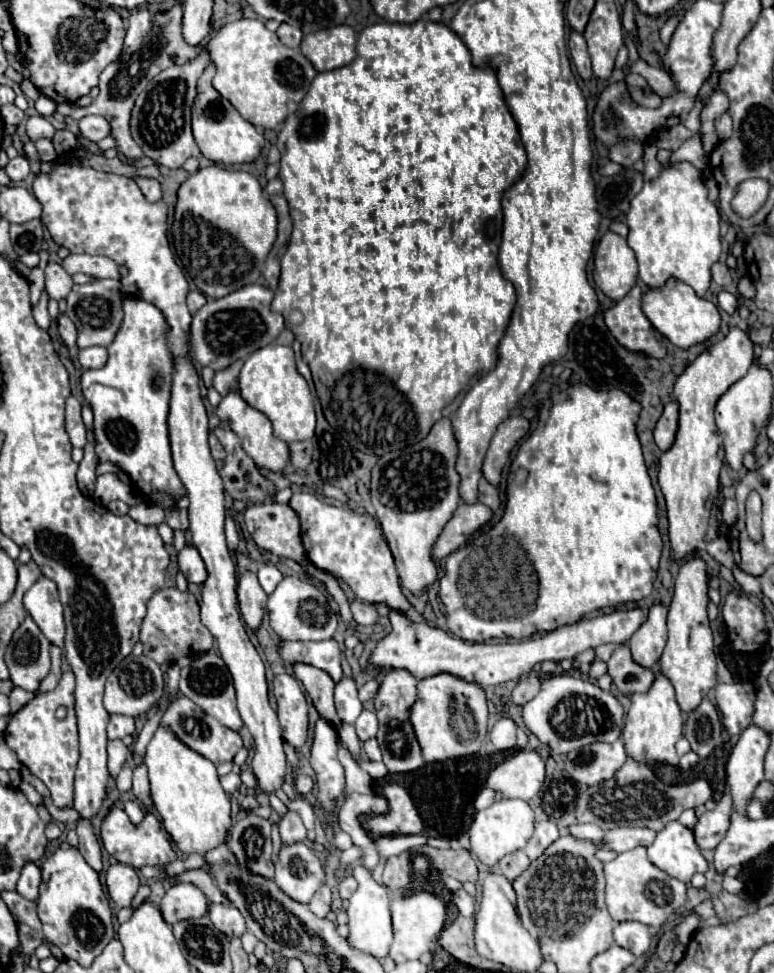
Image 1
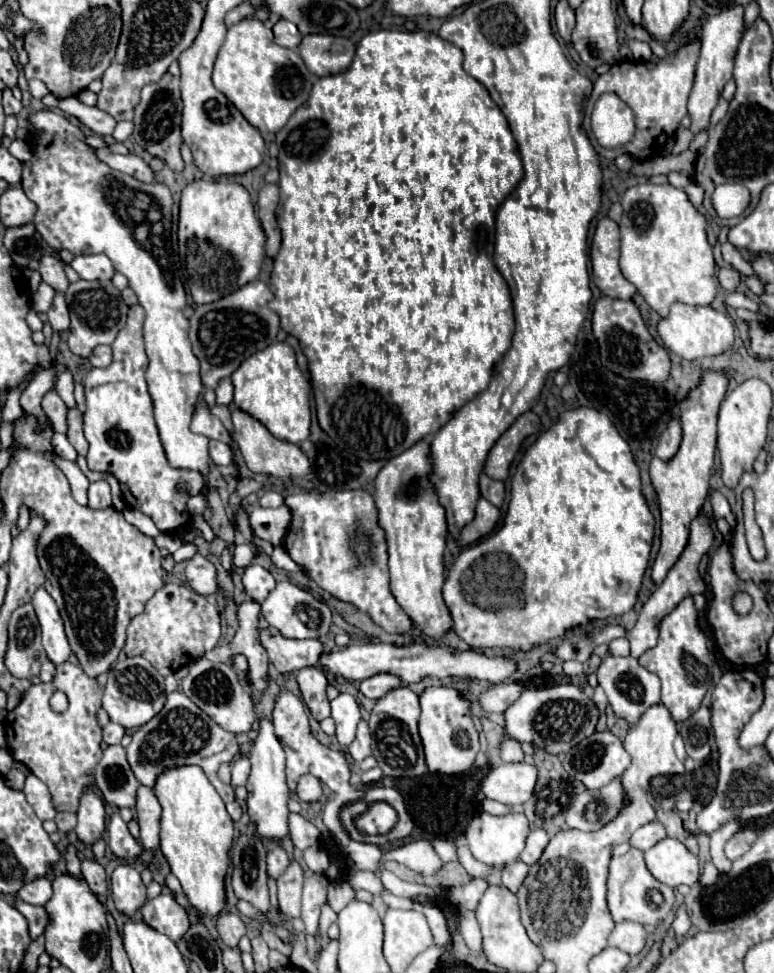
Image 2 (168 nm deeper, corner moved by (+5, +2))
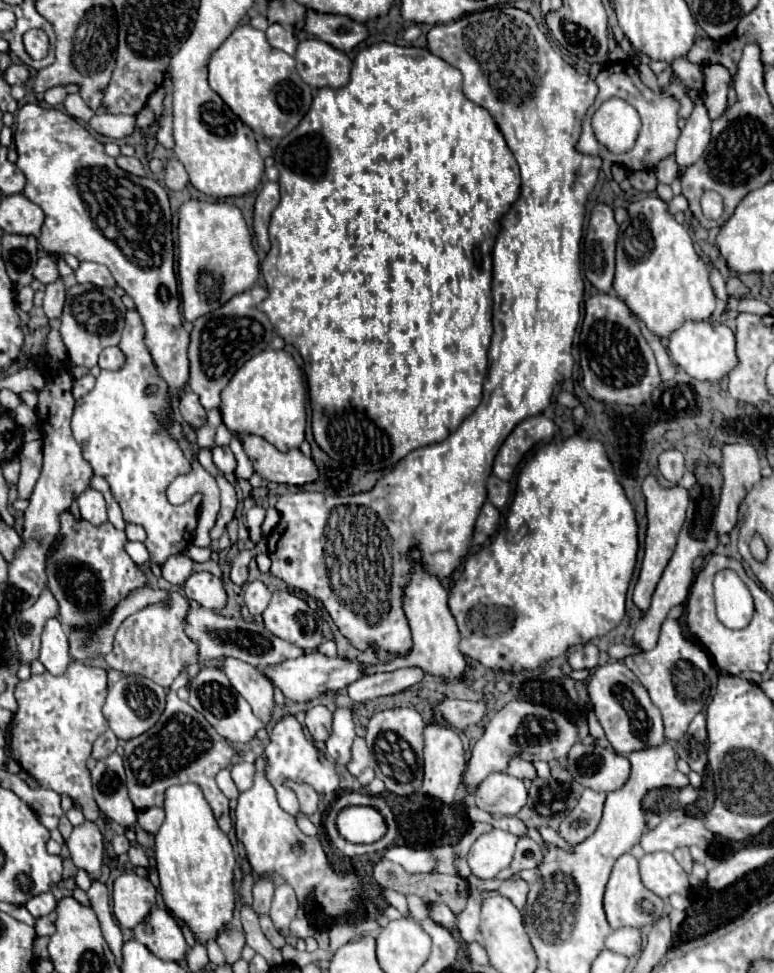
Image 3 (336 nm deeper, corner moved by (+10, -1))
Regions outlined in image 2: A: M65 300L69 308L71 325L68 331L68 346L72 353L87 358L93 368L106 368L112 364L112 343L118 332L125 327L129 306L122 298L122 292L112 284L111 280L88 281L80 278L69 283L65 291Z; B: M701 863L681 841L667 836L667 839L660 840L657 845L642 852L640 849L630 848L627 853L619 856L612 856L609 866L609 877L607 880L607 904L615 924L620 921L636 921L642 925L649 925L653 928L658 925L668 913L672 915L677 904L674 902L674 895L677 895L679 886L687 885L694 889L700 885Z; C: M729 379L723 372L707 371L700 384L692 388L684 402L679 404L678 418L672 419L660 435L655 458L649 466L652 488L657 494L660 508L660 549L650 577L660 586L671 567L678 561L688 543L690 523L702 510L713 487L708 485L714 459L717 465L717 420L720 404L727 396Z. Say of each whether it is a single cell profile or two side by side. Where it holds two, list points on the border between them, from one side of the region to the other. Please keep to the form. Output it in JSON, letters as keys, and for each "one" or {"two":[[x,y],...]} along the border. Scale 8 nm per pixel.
{"A":{"two":[[111,346],[109,344],[100,344],[87,358]]},"B":{"two":[[643,852],[643,861],[646,868],[663,884],[670,886],[676,891]]},"C":{"two":[[678,417],[682,432],[678,449],[671,459],[655,458]]}}

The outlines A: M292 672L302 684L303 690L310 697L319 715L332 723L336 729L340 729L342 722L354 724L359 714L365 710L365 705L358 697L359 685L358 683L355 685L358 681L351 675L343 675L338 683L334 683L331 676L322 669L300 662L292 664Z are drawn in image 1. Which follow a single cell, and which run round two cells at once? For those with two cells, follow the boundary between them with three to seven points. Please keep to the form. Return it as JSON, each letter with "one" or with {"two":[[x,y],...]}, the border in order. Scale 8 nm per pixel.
{"A":{"two":[[335,683],[333,685],[333,703],[337,716],[342,721]]}}

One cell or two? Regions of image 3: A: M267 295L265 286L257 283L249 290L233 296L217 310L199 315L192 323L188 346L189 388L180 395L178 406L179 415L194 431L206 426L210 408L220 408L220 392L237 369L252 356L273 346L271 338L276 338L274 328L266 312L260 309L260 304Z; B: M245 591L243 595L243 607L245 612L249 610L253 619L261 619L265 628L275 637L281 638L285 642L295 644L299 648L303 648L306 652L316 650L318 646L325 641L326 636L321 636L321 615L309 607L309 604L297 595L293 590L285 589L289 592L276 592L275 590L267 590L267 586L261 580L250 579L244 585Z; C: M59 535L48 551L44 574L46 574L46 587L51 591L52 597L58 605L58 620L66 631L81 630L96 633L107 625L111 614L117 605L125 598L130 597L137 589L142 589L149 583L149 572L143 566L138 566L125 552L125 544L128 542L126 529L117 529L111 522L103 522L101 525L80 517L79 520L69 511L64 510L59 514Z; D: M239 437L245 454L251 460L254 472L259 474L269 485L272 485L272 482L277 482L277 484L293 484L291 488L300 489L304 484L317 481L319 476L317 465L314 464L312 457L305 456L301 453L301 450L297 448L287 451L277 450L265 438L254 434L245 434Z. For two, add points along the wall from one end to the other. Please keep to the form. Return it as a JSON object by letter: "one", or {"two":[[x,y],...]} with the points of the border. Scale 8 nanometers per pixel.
{"A":{"two":[[187,390],[191,390],[199,398],[200,404],[207,411]]},"B":{"two":[[273,590],[267,605],[261,612],[260,618]]},"C":"one","D":"one"}

